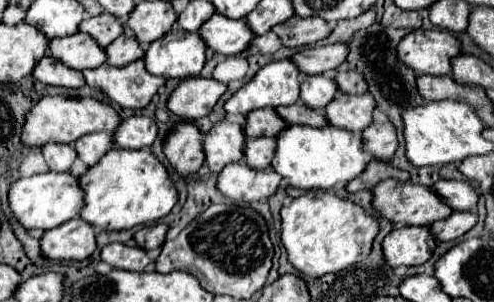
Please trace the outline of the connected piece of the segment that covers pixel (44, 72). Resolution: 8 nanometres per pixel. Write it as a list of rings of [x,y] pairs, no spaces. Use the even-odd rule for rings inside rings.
[[[48,54],[36,64],[32,76],[46,84],[46,86],[64,86],[64,88],[82,88],[86,82],[84,82],[84,76],[80,70],[72,70],[72,68],[66,68],[64,64],[52,60]]]

